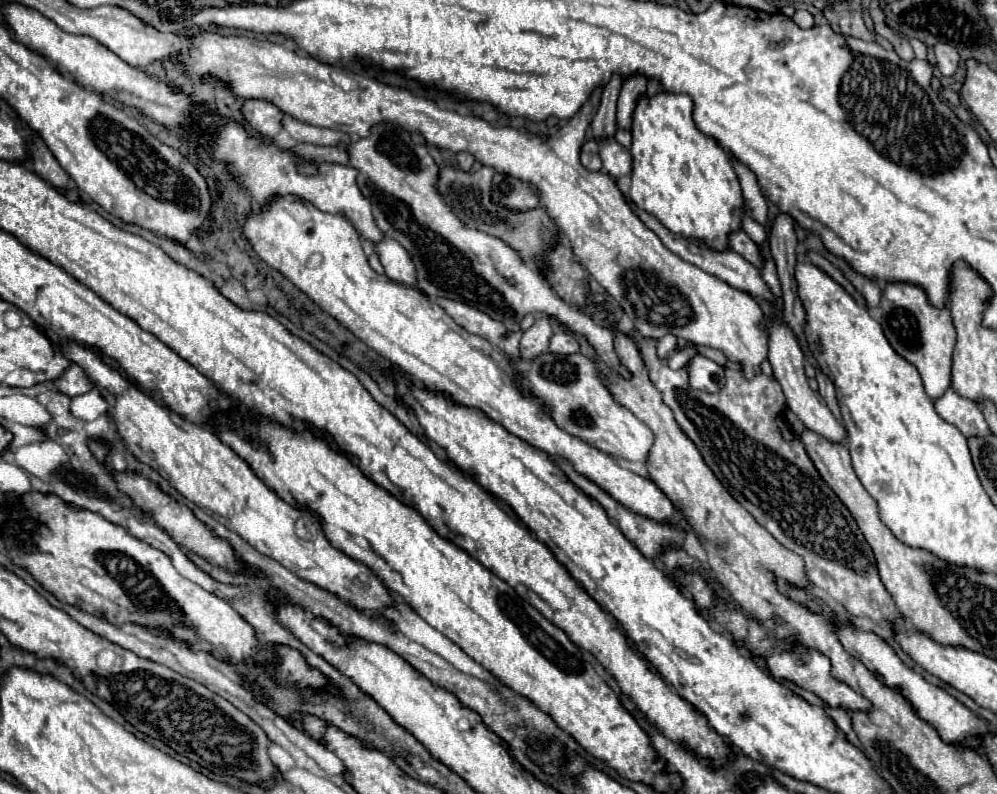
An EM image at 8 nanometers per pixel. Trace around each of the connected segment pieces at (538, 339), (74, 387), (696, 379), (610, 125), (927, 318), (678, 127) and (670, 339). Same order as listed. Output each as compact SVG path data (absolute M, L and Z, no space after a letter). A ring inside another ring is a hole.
M537 318L535 324L523 332L521 338L521 358L523 360L531 360L543 352L547 352L547 344L549 338L553 336L553 326L549 322L549 318Z
M71 364L67 368L67 372L55 384L57 384L57 388L63 394L67 394L71 398L73 396L81 396L81 394L85 394L85 392L89 392L89 390L95 388L95 384L89 380L89 376L85 374L85 370L81 366L77 366L77 364Z
M695 354L685 368L689 374L689 386L695 390L719 392L719 388L723 388L723 384L725 384L723 366L719 366L717 362L709 360L701 354Z
M613 74L611 80L603 88L601 106L595 114L595 120L591 122L595 138L615 134L615 104L617 104L617 96L619 96L619 90L621 90L621 82L623 82L623 78L619 74Z
M887 282L885 288L883 288L883 294L881 294L881 314L885 318L881 318L881 326L883 326L883 332L889 340L889 344L893 346L893 350L903 356L905 360L909 360L921 380L923 380L923 386L925 386L925 392L931 396L931 398L939 398L951 384L951 352L953 352L953 346L955 346L955 326L953 326L953 320L951 320L951 312L947 306L943 308L937 308L929 302L925 290L917 284L911 284L911 282Z
M659 92L655 96L641 96L635 110L633 110L633 124L631 124L631 200L655 214L671 232L681 234L685 238L697 240L701 238L707 246L715 250L727 248L727 234L741 228L741 212L743 212L743 198L741 186L729 164L725 150L719 142L707 134L703 134L693 122L693 100L687 94L673 94L673 92Z
M667 334L667 336L659 338L659 342L657 342L657 356L659 356L659 360L667 358L675 350L675 346L677 346L677 338L673 334Z

